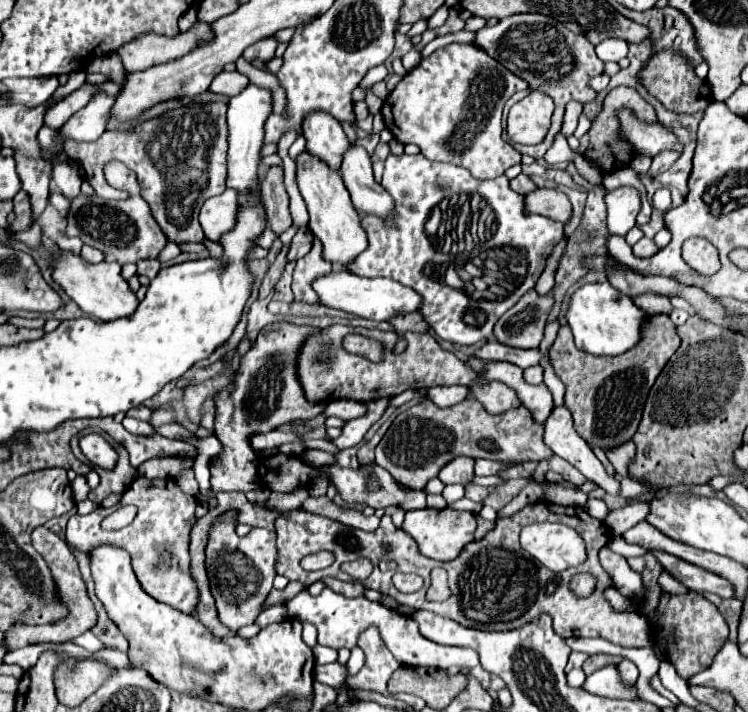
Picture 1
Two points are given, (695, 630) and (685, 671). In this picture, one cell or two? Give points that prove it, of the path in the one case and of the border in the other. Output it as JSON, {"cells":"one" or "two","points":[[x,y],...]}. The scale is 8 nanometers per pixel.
{"cells":"one","points":[[688,651]]}

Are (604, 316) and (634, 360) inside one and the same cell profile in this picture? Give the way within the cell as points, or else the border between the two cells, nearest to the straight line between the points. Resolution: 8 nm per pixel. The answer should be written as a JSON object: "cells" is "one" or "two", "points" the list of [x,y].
{"cells":"two","points":[[598,356],[619,356],[635,348],[640,343],[640,340],[642,340],[642,322]]}

